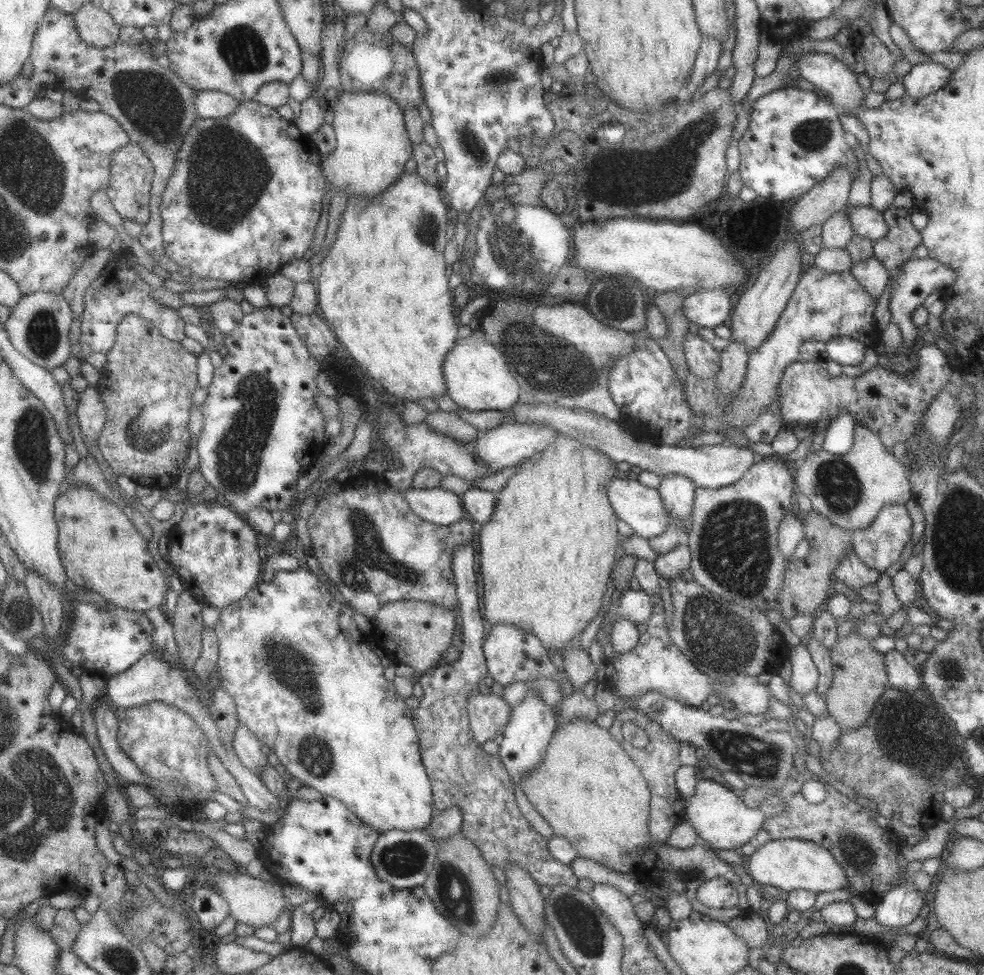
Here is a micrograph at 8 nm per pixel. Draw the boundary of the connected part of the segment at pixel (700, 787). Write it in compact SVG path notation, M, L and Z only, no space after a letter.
M709 773L699 777L693 795L689 799L682 798L682 803L684 820L691 823L699 839L701 838L714 849L738 851L742 844L753 841L766 819L759 809L748 807L743 803L738 792L726 784L718 783L709 776Z

